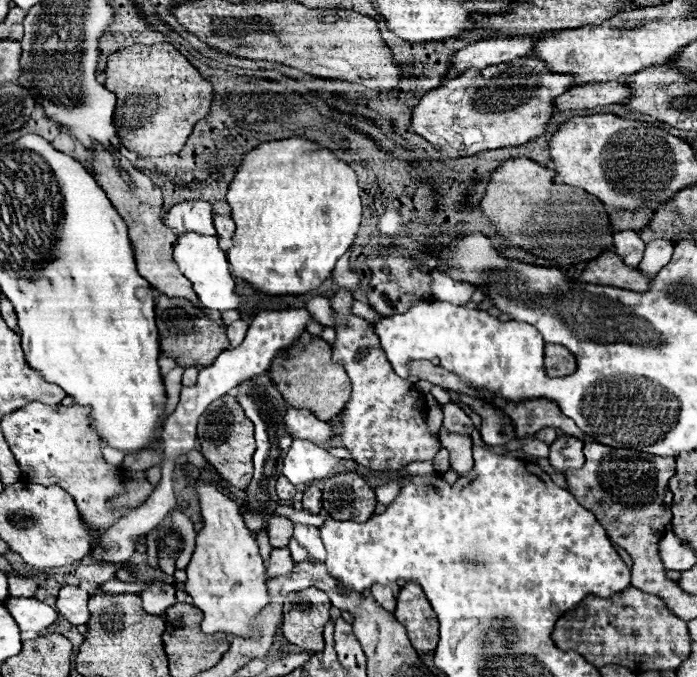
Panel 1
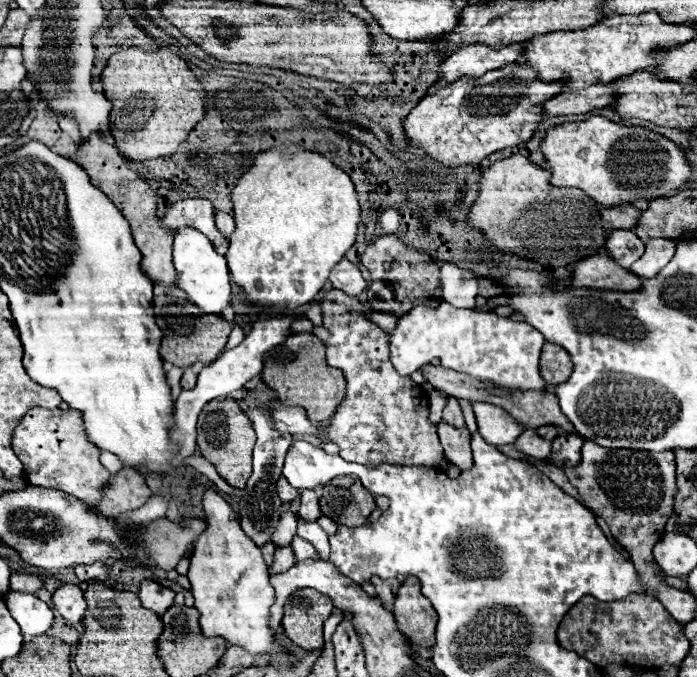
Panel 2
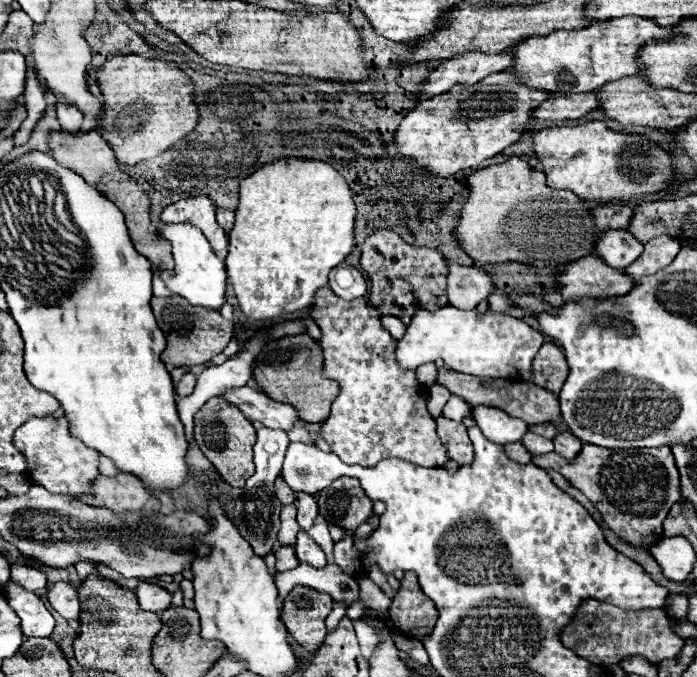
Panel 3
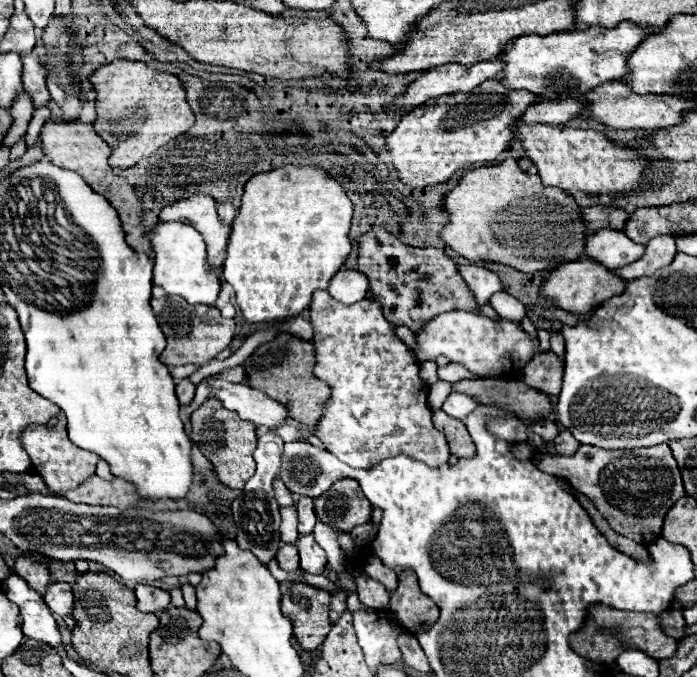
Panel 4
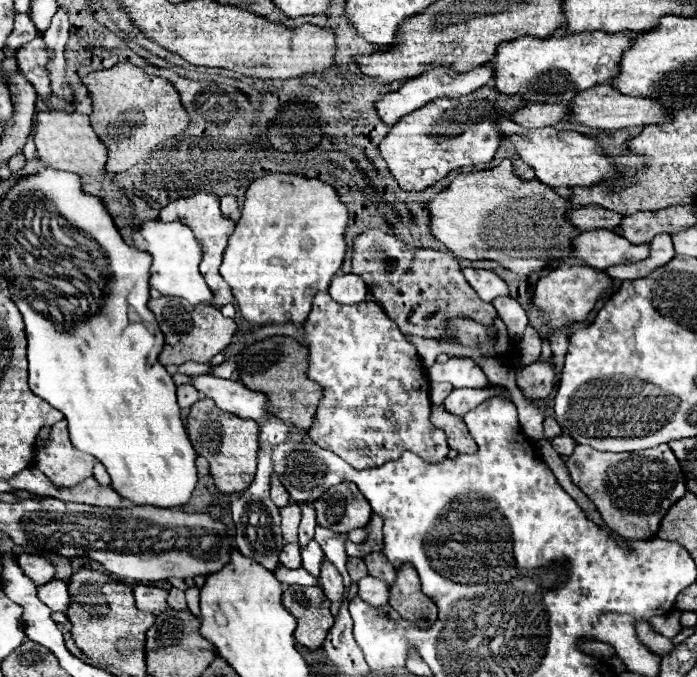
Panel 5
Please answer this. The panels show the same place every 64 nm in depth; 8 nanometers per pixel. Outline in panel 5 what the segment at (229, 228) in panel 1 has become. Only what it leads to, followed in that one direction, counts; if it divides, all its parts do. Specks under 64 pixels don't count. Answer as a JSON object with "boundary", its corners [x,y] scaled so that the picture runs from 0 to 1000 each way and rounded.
{"boundary":[[[319,290],[316,292],[316,310],[319,316],[337,328],[346,321],[346,310],[341,307],[339,295],[333,290]]]}

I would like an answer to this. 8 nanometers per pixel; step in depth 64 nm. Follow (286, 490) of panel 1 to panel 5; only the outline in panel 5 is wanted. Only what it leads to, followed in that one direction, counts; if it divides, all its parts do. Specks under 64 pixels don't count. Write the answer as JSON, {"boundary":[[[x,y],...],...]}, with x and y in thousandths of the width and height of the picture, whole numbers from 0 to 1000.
{"boundary":[[[390,706],[390,712],[387,712],[387,733],[390,733],[393,744],[399,744],[399,750],[407,750],[416,744],[416,730],[410,727],[410,721],[402,715],[399,706]]]}

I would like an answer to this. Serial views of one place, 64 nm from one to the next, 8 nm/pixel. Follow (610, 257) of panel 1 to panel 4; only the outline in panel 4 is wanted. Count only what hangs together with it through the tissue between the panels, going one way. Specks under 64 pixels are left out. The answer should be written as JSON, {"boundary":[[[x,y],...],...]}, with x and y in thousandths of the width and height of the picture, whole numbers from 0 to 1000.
{"boundary":[[[829,384],[824,390],[809,390],[801,399],[795,399],[783,417],[775,425],[775,434],[780,440],[789,440],[792,446],[801,449],[801,455],[812,458],[812,461],[824,461],[824,464],[841,464],[846,455],[864,449],[867,443],[887,437],[898,428],[898,414],[887,411],[878,399],[864,396],[864,390],[852,387],[852,384]]]}

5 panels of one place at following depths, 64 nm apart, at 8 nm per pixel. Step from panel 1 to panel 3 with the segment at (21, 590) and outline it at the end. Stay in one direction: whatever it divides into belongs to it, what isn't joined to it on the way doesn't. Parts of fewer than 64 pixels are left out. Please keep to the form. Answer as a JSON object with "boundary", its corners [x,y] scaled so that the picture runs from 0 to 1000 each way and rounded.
{"boundary":[[[20,833],[17,836],[17,860],[29,863],[32,869],[52,874],[52,877],[60,877],[66,869],[66,851],[55,842],[37,836],[37,833]]]}

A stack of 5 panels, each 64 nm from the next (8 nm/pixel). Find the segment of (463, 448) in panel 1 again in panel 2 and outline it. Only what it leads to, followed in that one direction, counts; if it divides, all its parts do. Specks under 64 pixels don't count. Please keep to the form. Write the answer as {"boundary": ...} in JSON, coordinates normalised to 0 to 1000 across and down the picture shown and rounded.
{"boundary":[[[640,623],[628,626],[628,644],[637,659],[637,671],[646,685],[660,694],[671,694],[677,688],[677,665],[674,665],[674,638],[657,635]]]}

